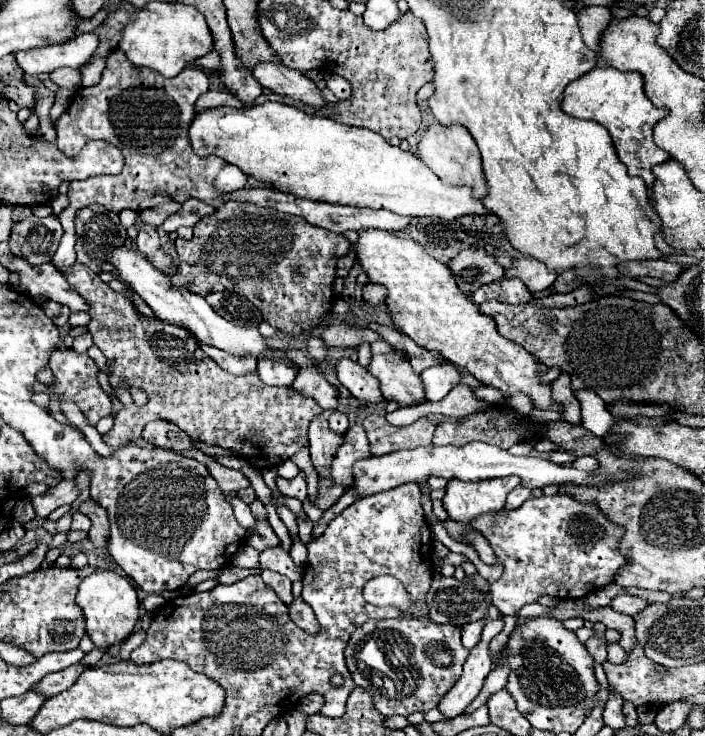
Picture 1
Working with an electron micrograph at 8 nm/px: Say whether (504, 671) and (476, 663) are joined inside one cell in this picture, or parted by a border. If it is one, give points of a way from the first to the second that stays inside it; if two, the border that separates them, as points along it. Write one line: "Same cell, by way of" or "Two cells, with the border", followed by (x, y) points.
Two cells, with the border (463, 715), (466, 708), (473, 702), (473, 700), (475, 700), (477, 695), (480, 693), (486, 677), (492, 670), (494, 670), (496, 664)

